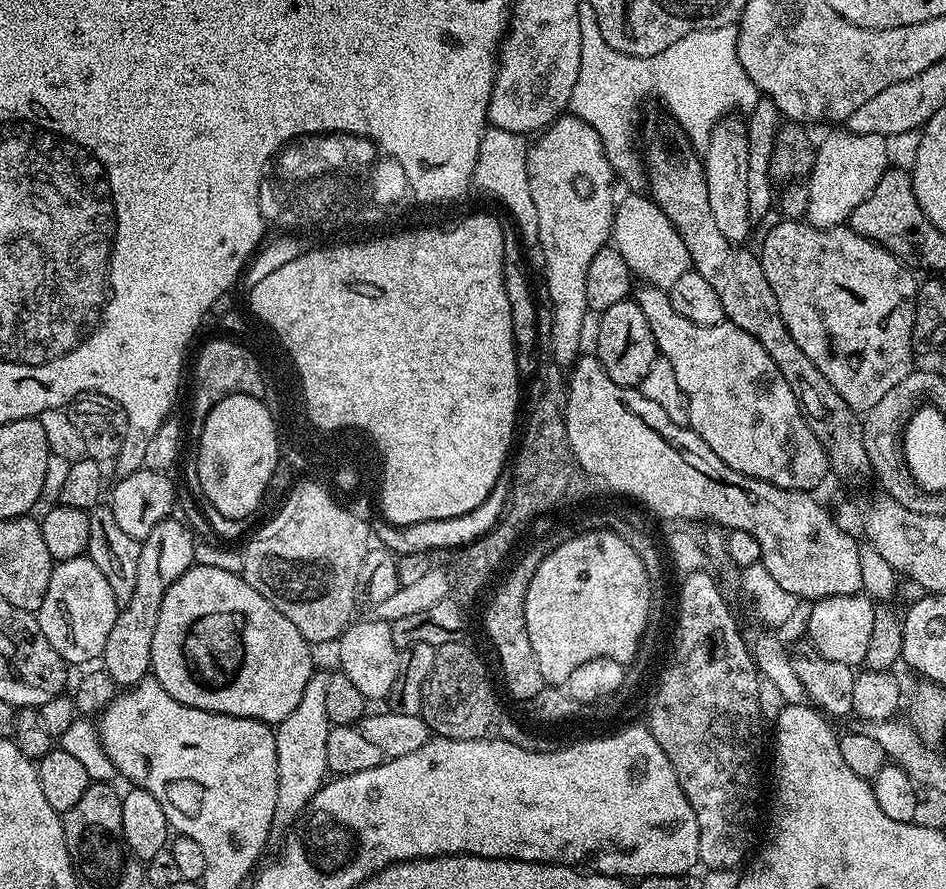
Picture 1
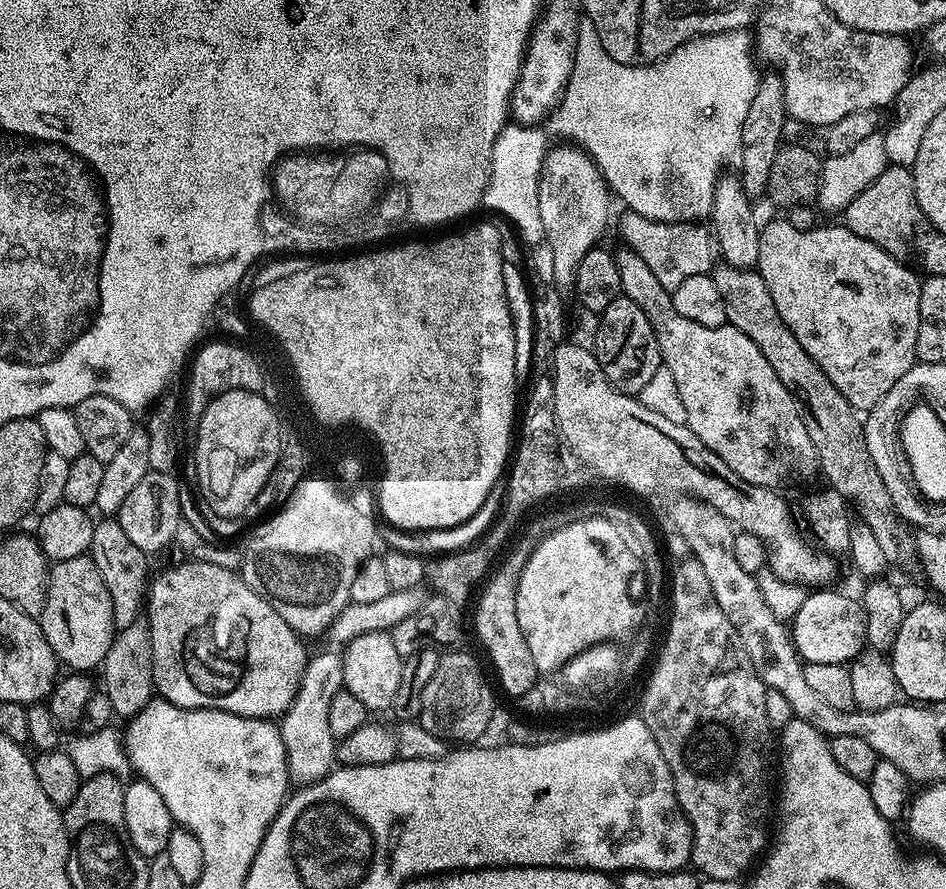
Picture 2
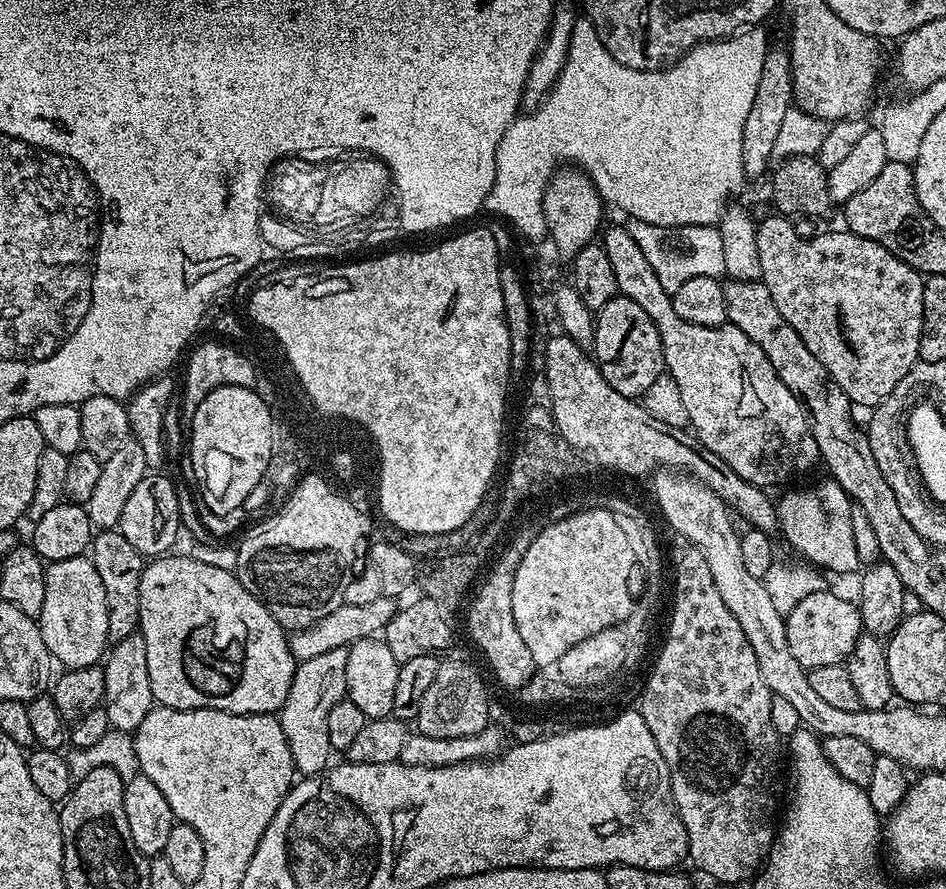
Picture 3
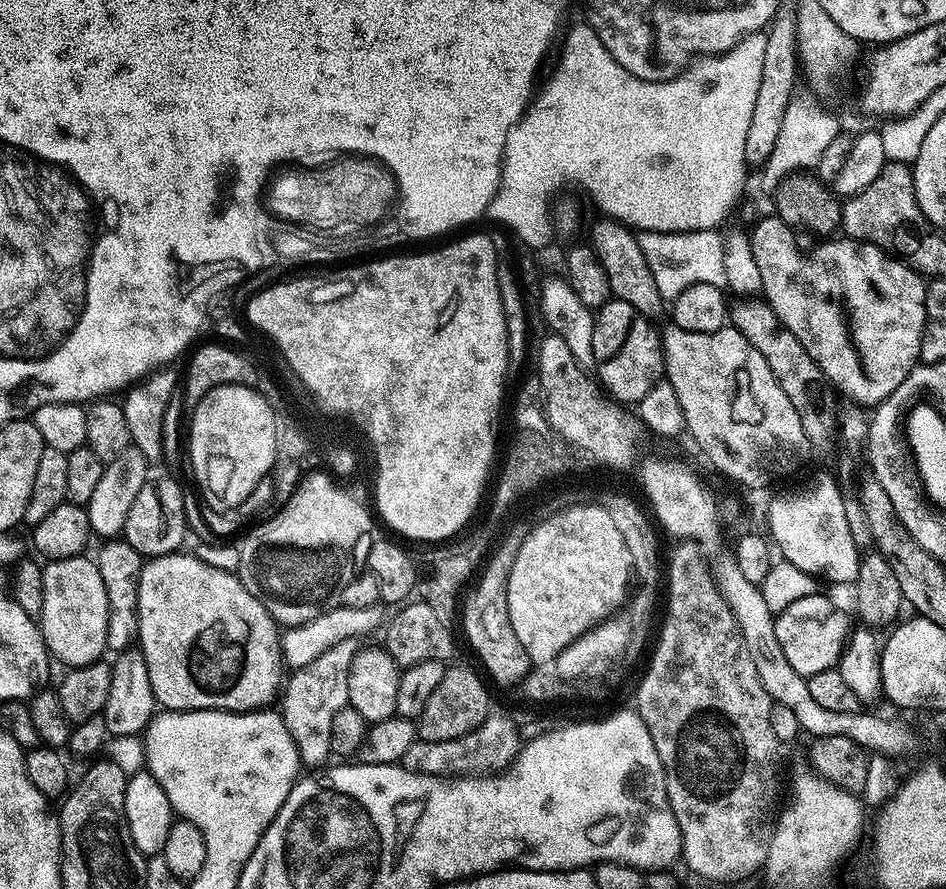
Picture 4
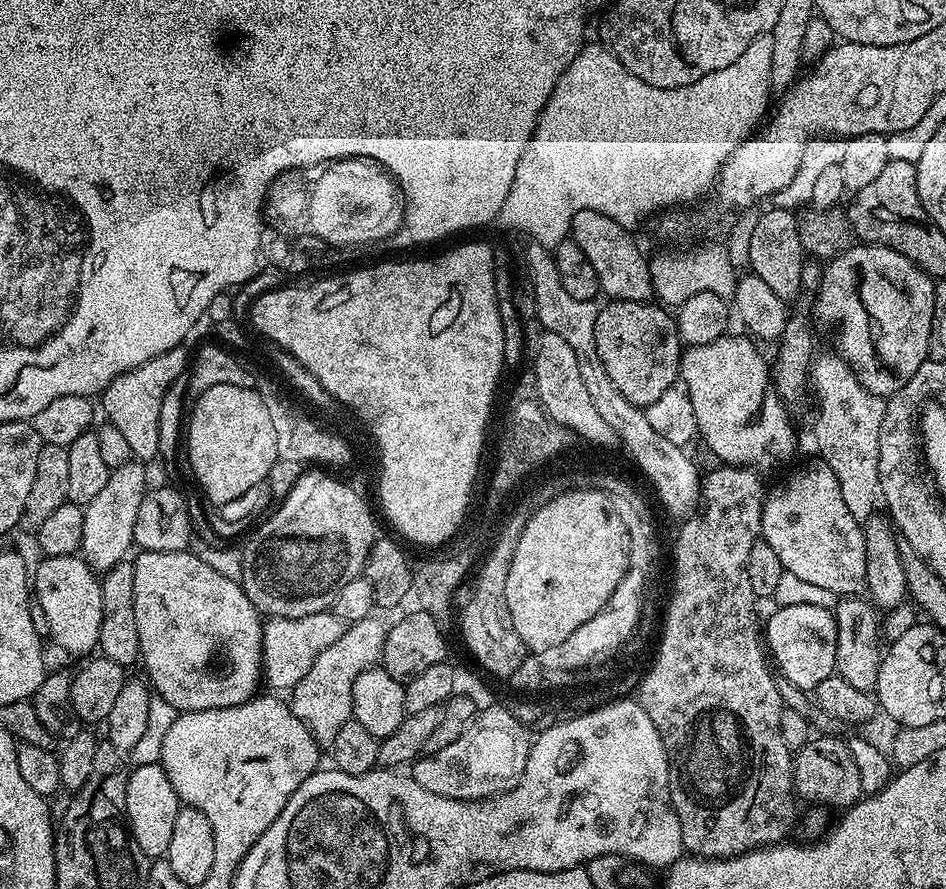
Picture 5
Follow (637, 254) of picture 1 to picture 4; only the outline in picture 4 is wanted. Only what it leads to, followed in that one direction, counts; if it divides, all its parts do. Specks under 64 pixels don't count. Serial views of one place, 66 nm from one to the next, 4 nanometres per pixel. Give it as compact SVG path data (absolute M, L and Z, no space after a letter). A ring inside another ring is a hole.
M716 230L697 232L640 232L638 239L642 254L646 254L646 266L654 274L658 294L665 302L671 302L682 294L682 290L699 284L724 288L726 285L725 237Z

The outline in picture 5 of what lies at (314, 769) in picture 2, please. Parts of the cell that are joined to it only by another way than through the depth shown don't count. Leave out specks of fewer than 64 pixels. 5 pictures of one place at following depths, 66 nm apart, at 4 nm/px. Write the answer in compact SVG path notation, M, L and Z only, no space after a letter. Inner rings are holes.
M376 618L349 623L342 638L338 638L334 646L322 650L322 654L314 658L314 666L306 670L306 678L290 690L292 713L310 730L317 744L331 746L338 730L352 719L352 687L358 674L381 663L385 631L385 625L380 625Z

